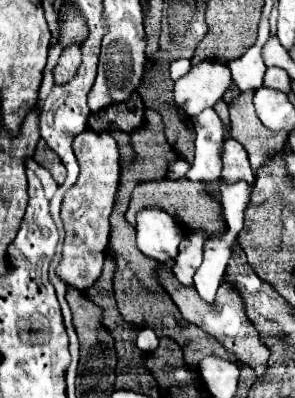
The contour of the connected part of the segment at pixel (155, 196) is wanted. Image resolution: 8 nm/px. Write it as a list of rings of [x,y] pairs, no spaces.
[[[158,179],[158,181],[144,181],[144,183],[138,183],[132,191],[132,197],[130,197],[130,203],[128,203],[128,211],[126,211],[126,221],[128,223],[136,223],[136,213],[148,205],[154,205],[154,207],[160,207],[164,209],[166,213],[170,213],[182,227],[182,231],[188,235],[188,233],[200,233],[204,239],[210,239],[210,237],[220,237],[224,235],[226,231],[226,223],[220,215],[220,205],[208,195],[202,191],[202,183],[192,183],[188,179],[178,179],[178,181],[172,181],[172,179]]]

